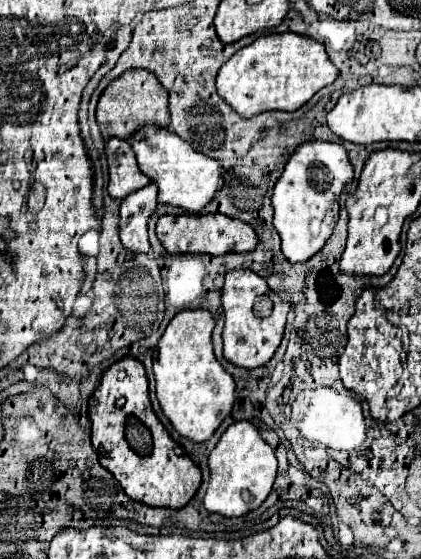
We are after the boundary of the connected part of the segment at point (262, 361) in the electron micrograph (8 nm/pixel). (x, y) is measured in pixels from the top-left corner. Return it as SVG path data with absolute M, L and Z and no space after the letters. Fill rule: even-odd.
M232 269L226 273L226 281L222 287L222 307L224 307L224 315L226 315L226 323L224 323L224 331L222 331L224 357L230 363L244 367L244 369L256 369L256 367L266 365L282 341L290 303L284 303L258 273L254 273L250 269ZM258 295L268 295L274 303L272 315L266 319L258 319L252 313L252 303Z

